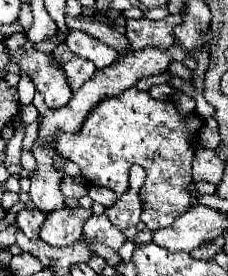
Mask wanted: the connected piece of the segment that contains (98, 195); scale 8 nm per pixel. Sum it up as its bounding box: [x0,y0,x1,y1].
[89,186,119,208]

